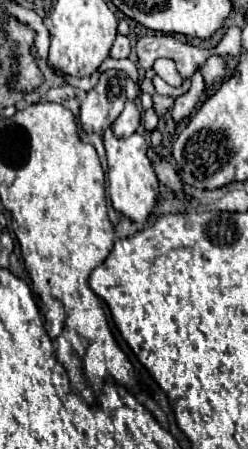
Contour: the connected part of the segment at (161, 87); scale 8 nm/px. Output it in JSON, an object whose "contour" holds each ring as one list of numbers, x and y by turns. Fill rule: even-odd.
{"contour":[[156,75,152,79,152,83,158,94,167,95,175,99,179,95,185,93,190,88,191,80,190,78,185,79,181,87,174,88,166,84,165,81,163,81,159,76]]}

